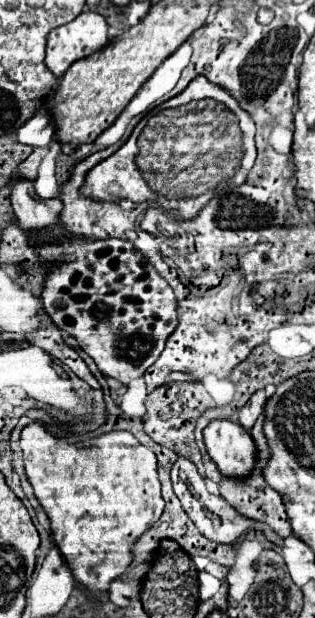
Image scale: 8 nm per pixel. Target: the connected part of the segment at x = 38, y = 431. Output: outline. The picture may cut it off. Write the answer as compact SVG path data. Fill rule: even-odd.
M39 422L23 428L21 450L27 480L51 522L57 550L69 564L73 578L85 586L93 598L105 594L109 584L133 562L133 544L159 520L163 512L155 454L147 446L141 446L131 432L107 432L95 438L91 448L77 448L65 438L51 436Z

